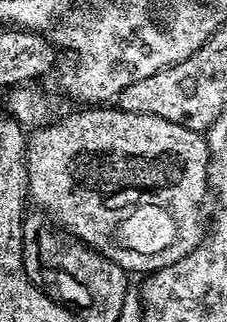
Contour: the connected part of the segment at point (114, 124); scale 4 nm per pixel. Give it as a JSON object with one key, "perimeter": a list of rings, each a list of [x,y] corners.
{"perimeter":[[[80,107],[77,113],[68,113],[61,121],[53,119],[48,124],[31,130],[24,151],[24,162],[28,168],[28,197],[36,200],[35,208],[47,214],[69,238],[98,251],[106,259],[118,263],[118,267],[122,267],[129,274],[147,275],[162,267],[173,265],[178,259],[197,249],[206,236],[204,196],[207,193],[209,196],[210,193],[208,142],[203,132],[187,129],[178,123],[170,123],[170,119],[162,119],[158,115],[149,113],[131,113],[119,107],[108,108],[112,107]]]}

